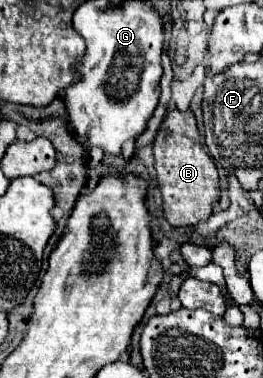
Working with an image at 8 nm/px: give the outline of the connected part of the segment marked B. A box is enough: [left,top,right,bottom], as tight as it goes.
[154,107,220,227]

